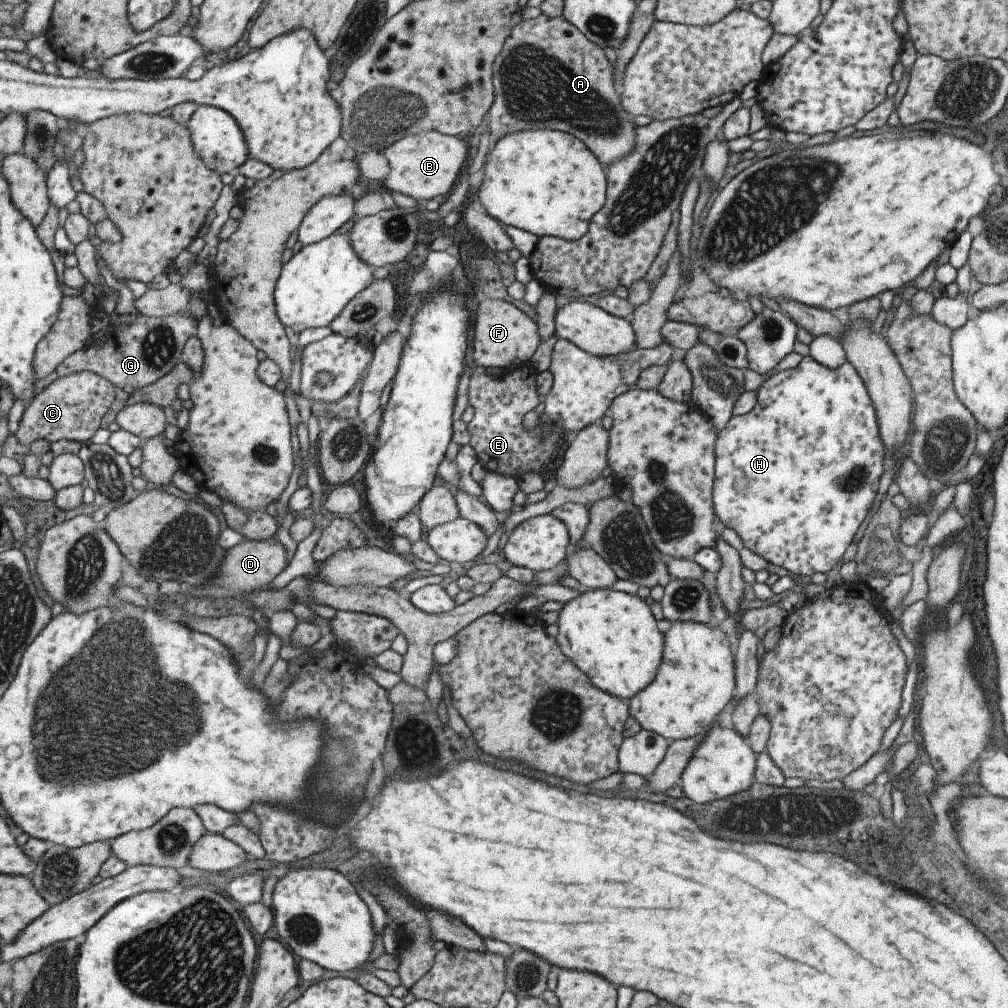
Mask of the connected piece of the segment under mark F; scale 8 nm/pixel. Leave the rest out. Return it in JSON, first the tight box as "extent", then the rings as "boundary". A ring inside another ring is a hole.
{"extent":[471,299,539,369],"boundary":[[[485,299],[477,304],[473,324],[473,342],[471,354],[474,364],[491,368],[511,369],[518,363],[527,362],[539,344],[537,326],[525,313],[500,299]]]}

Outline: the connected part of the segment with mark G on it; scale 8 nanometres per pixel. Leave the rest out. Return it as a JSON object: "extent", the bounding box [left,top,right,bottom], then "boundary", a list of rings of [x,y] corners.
{"extent":[55,314,197,394],"boundary":[[[171,314],[165,317],[148,317],[138,315],[131,324],[116,328],[117,338],[105,339],[101,346],[93,346],[91,343],[81,350],[73,351],[60,365],[55,373],[58,377],[81,371],[93,372],[101,378],[105,378],[115,388],[121,388],[123,392],[131,394],[137,388],[143,388],[147,384],[153,384],[161,376],[165,376],[173,370],[180,360],[184,344],[196,334],[197,321],[189,314]]]}

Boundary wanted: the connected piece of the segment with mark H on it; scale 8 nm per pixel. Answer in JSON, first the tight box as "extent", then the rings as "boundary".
{"extent":[711,355,885,576],"boundary":[[[810,355],[803,357],[794,368],[778,371],[760,382],[755,390],[755,400],[751,410],[745,414],[731,417],[716,435],[713,446],[715,478],[711,497],[714,514],[723,526],[733,530],[739,536],[747,550],[751,550],[765,562],[781,566],[789,570],[791,574],[802,574],[803,576],[811,576],[817,572],[825,574],[841,560],[843,552],[853,541],[853,536],[861,522],[867,518],[869,509],[875,500],[879,478],[885,467],[883,442],[877,434],[877,417],[873,410],[873,403],[867,394],[864,382],[861,382],[861,377],[857,376],[857,371],[849,361],[846,360],[841,363],[841,366],[830,369],[817,364]]]}

